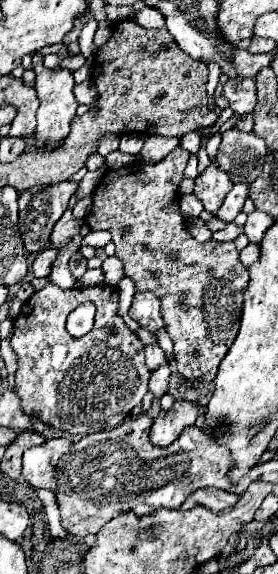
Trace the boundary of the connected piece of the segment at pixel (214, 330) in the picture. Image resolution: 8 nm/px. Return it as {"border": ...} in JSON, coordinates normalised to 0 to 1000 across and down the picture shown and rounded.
{"border":[[[640,254],[561,286],[489,279],[424,296],[388,296],[360,324],[338,331],[338,355],[309,376],[309,390],[324,394],[324,401],[388,397],[403,422],[417,425],[417,446],[446,456],[446,477],[482,491],[489,505],[540,505],[576,519],[597,578],[626,596],[640,648],[691,666],[755,666],[777,659],[777,645],[799,624],[820,617],[820,606],[849,592],[871,547],[871,516],[878,502],[892,498],[892,470],[863,460],[842,422],[748,418],[719,425],[683,411],[676,394],[640,366],[640,321],[676,286],[676,272],[683,265]]]}

